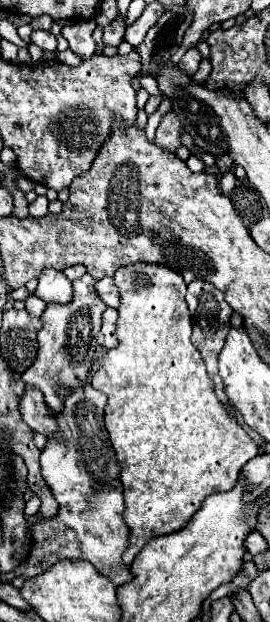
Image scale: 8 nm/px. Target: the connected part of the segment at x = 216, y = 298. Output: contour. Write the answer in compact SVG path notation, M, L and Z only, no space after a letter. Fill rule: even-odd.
M191 281L187 285L187 305L189 305L191 315L193 315L193 335L191 335L193 345L203 355L203 361L207 367L208 374L213 379L214 389L218 399L222 403L228 403L229 400L224 392L223 379L219 377L218 373L218 358L219 353L223 349L223 345L225 345L225 337L227 337L227 333L231 329L229 319L233 315L233 309L225 301L223 291L211 287L211 283L207 283L207 281Z

